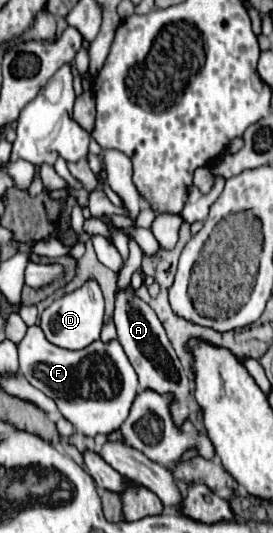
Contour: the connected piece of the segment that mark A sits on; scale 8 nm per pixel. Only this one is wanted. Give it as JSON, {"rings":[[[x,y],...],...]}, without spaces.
{"rings":[[[132,288],[118,292],[116,294],[116,308],[114,308],[114,322],[118,330],[118,342],[122,344],[130,364],[134,366],[138,380],[140,380],[140,390],[154,390],[162,396],[172,396],[170,402],[170,414],[174,426],[182,426],[186,420],[190,420],[190,398],[192,398],[192,382],[188,378],[186,368],[180,364],[172,344],[166,338],[166,332],[156,318],[154,310],[140,300]]]}

